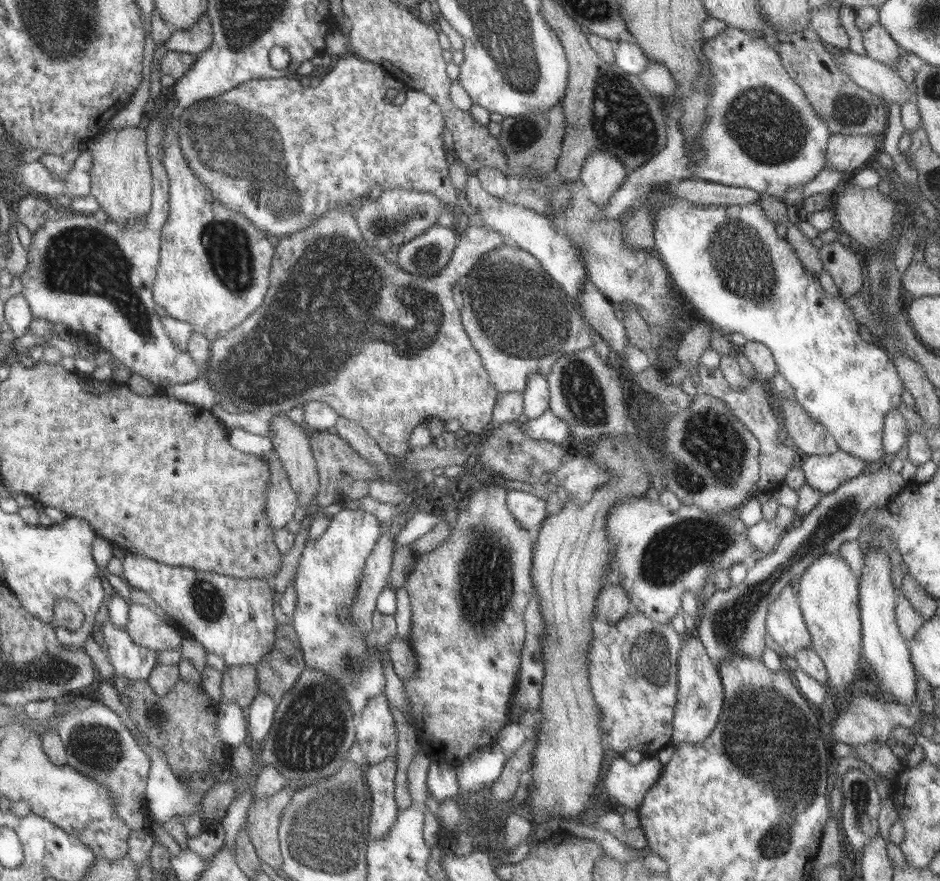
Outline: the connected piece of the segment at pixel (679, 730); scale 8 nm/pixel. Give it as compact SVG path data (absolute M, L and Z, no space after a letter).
M689 633L686 645L681 646L680 664L677 666L680 676L678 688L678 704L673 716L673 741L675 747L679 744L696 744L707 740L717 728L718 721L724 713L725 692L721 682L720 668L710 658L706 646L698 639L695 633Z

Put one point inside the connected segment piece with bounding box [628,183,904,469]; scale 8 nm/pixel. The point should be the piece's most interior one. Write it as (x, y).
(729, 263)

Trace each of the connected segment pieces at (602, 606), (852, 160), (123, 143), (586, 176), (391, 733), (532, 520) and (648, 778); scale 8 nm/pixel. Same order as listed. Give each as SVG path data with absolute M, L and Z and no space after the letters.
M606 586L596 599L595 621L615 623L632 612L628 594L622 586Z
M831 133L826 146L826 167L842 172L864 168L879 153L881 138L882 135L861 134L851 137Z
M141 126L117 130L106 129L94 141L88 143L87 148L89 152L92 152L92 184L89 195L94 197L100 205L100 209L106 212L108 221L116 223L120 227L146 217L152 208L153 171L148 154L148 140L148 135Z
M594 151L586 159L578 179L586 188L590 200L605 208L613 194L624 184L626 176L629 176L628 168L620 159L605 151Z
M385 694L370 698L357 720L357 733L360 748L367 758L366 765L396 758L396 727Z
M513 490L509 492L509 510L525 529L540 528L546 514L547 500L533 493Z
M645 756L644 760L638 764L632 764L624 757L614 759L610 763L610 767L608 767L608 773L604 781L604 788L606 788L608 796L610 796L610 802L636 811L640 804L642 804L646 793L652 790L652 787L659 781L662 771L663 764L657 756Z

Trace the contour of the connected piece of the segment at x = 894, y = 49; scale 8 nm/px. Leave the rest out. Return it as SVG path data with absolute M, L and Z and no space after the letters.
M879 22L861 34L866 54L876 62L890 66L906 52L896 44L891 34Z

